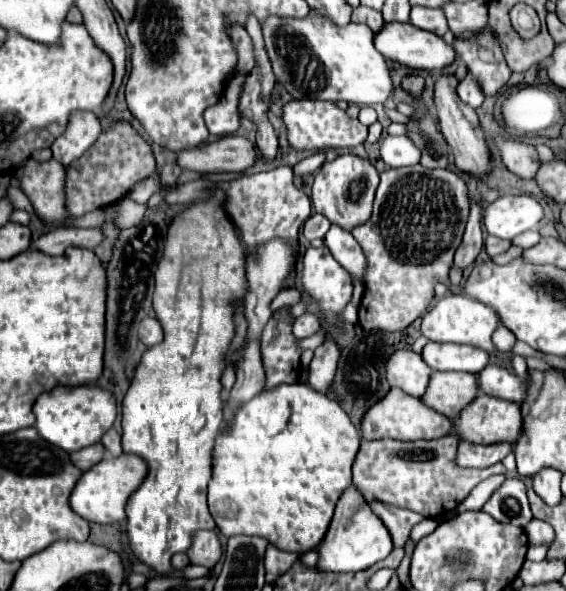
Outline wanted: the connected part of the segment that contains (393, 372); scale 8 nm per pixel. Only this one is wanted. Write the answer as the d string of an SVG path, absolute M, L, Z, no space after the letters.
M395 351L389 355L385 371L391 387L399 387L401 391L415 397L421 397L425 393L431 373L425 361L421 361L421 357L413 351Z

